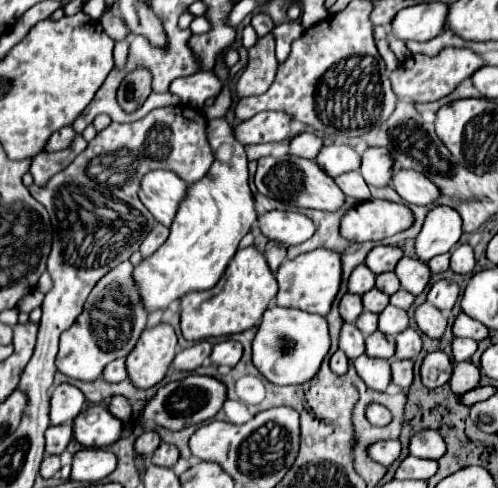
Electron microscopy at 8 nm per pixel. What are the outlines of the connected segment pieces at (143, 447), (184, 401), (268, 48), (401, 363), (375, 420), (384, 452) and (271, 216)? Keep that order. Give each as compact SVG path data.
M144 432L136 438L134 450L136 450L136 454L152 456L152 452L158 448L158 444L160 444L160 436L156 432Z
M190 374L182 380L162 386L158 390L158 394L144 408L140 422L154 420L158 426L164 426L168 430L182 430L186 426L202 424L202 422L214 418L216 412L222 408L224 400L226 400L226 384L224 382L220 382L218 378L212 378L212 376Z
M266 34L258 40L256 46L248 50L248 66L244 68L236 84L236 94L240 98L264 94L272 86L278 70L274 48L276 48L274 34Z
M394 360L392 362L392 382L410 388L414 378L414 360Z
M370 404L370 406L366 408L366 418L368 418L370 424L374 424L374 426L386 426L386 424L392 422L390 410L384 408L384 406L380 406L380 404Z
M384 440L384 442L376 442L368 448L368 454L372 456L372 460L380 462L382 466L390 466L398 460L402 452L402 444L400 440Z
M272 210L260 218L260 230L266 238L292 246L292 244L302 244L308 238L312 238L316 226L308 216L300 212Z

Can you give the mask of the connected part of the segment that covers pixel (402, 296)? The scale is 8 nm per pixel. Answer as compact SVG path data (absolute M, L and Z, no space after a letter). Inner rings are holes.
M400 290L398 294L392 294L392 296L390 296L390 304L398 306L398 308L402 308L402 310L408 310L408 308L414 304L414 300L416 300L416 296L410 294L410 292L406 292L406 290Z

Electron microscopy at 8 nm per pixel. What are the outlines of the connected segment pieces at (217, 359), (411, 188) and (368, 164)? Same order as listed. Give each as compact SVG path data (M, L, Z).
M224 340L224 342L216 344L212 354L210 354L212 364L228 366L228 368L236 366L240 358L242 358L242 344L236 340Z
M414 170L396 172L392 178L392 188L402 196L404 202L418 206L434 204L442 194L434 182L430 182L422 172Z
M366 148L366 152L362 154L362 176L366 180L368 186L378 186L384 188L390 184L390 166L394 164L394 160L390 162L390 152L386 148Z

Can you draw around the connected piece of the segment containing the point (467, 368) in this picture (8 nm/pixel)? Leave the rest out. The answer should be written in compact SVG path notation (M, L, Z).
M462 362L462 364L456 364L454 366L454 374L452 374L452 380L450 380L450 388L454 394L462 396L466 394L468 390L476 388L478 382L480 382L482 374L480 374L480 368L470 364L470 362Z

